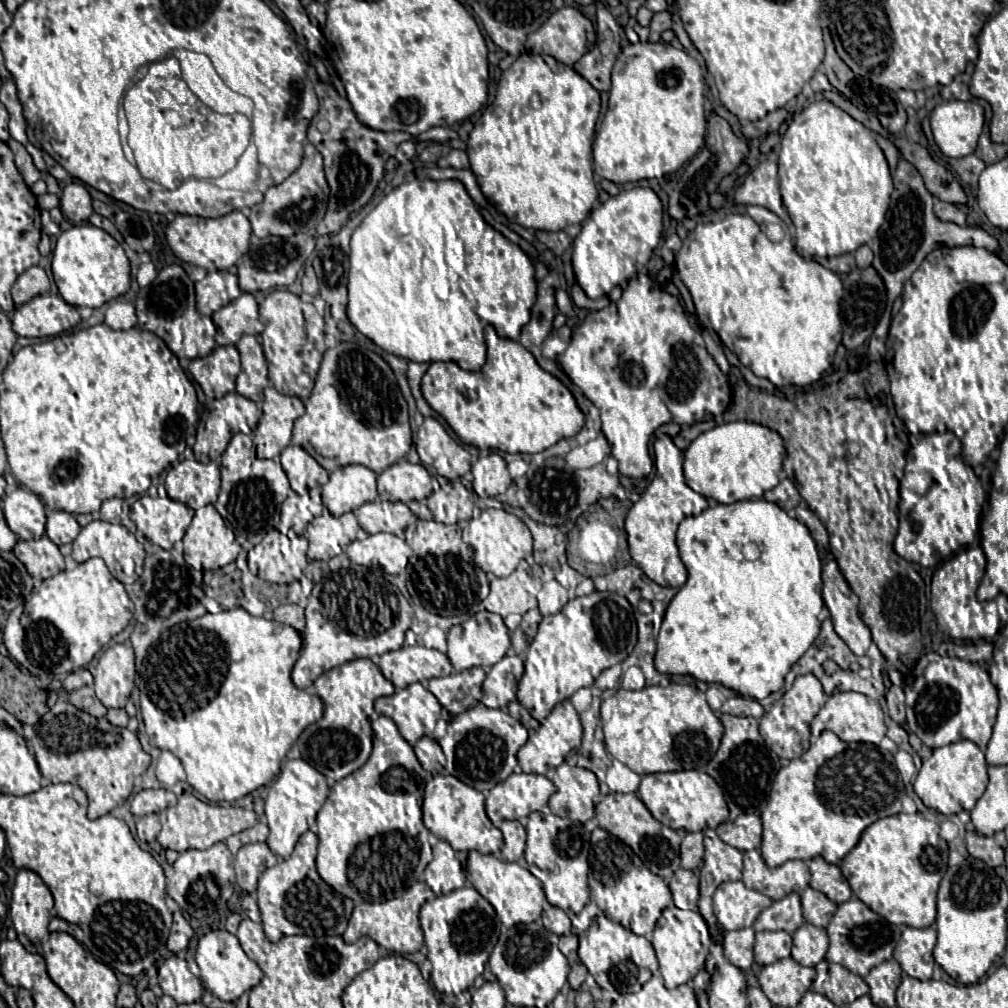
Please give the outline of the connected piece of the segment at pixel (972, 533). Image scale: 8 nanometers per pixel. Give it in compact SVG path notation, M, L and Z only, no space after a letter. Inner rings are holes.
M950 431L927 434L909 449L899 488L900 528L894 540L894 550L904 560L938 566L952 552L970 546L977 538L987 494L960 453L961 441Z

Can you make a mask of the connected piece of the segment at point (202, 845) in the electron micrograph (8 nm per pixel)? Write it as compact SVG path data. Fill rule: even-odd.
M184 794L176 806L166 808L160 812L160 824L162 830L158 834L158 842L162 848L184 852L184 850L206 850L216 842L222 842L230 838L232 834L240 834L246 828L252 828L256 824L254 810L238 808L238 806L212 806L202 800L198 800L194 794Z

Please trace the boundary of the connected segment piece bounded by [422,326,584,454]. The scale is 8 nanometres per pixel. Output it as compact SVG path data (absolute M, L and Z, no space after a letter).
M494 326L484 328L484 338L488 346L488 362L480 372L468 372L454 362L432 362L422 378L422 394L428 404L444 416L450 428L464 444L472 444L480 450L498 452L520 452L536 454L554 446L562 438L576 436L584 426L584 412L578 408L572 392L550 372L542 370L536 358L516 340L500 338Z

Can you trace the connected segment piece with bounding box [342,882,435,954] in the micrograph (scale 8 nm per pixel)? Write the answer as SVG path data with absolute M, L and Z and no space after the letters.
M415 882L394 900L386 900L380 904L358 904L354 906L354 912L348 920L348 928L342 934L342 938L352 944L360 936L370 936L374 942L378 942L382 948L394 954L412 954L418 952L424 946L424 934L420 928L419 911L428 900L427 896L435 896L432 890L424 882Z

